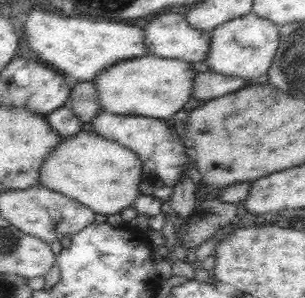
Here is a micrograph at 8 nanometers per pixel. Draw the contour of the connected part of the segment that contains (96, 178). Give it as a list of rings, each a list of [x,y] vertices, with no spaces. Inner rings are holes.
[[[79,131],[75,136],[64,137],[40,164],[38,185],[49,190],[60,192],[84,204],[97,214],[117,214],[123,209],[132,206],[136,196],[139,196],[139,181],[142,179],[142,162],[139,157],[128,148],[107,140],[100,134]]]

